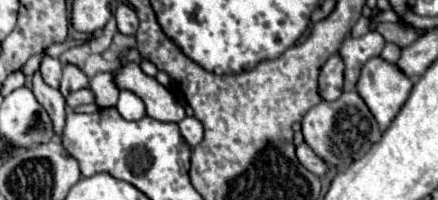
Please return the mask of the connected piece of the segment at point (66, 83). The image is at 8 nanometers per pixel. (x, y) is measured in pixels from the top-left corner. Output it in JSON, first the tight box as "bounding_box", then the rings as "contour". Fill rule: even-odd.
{"bounding_box":[61,65,89,95],"contour":[[[63,65],[63,79],[61,79],[61,95],[69,95],[75,89],[85,89],[89,87],[89,77],[77,67],[77,65]]]}

